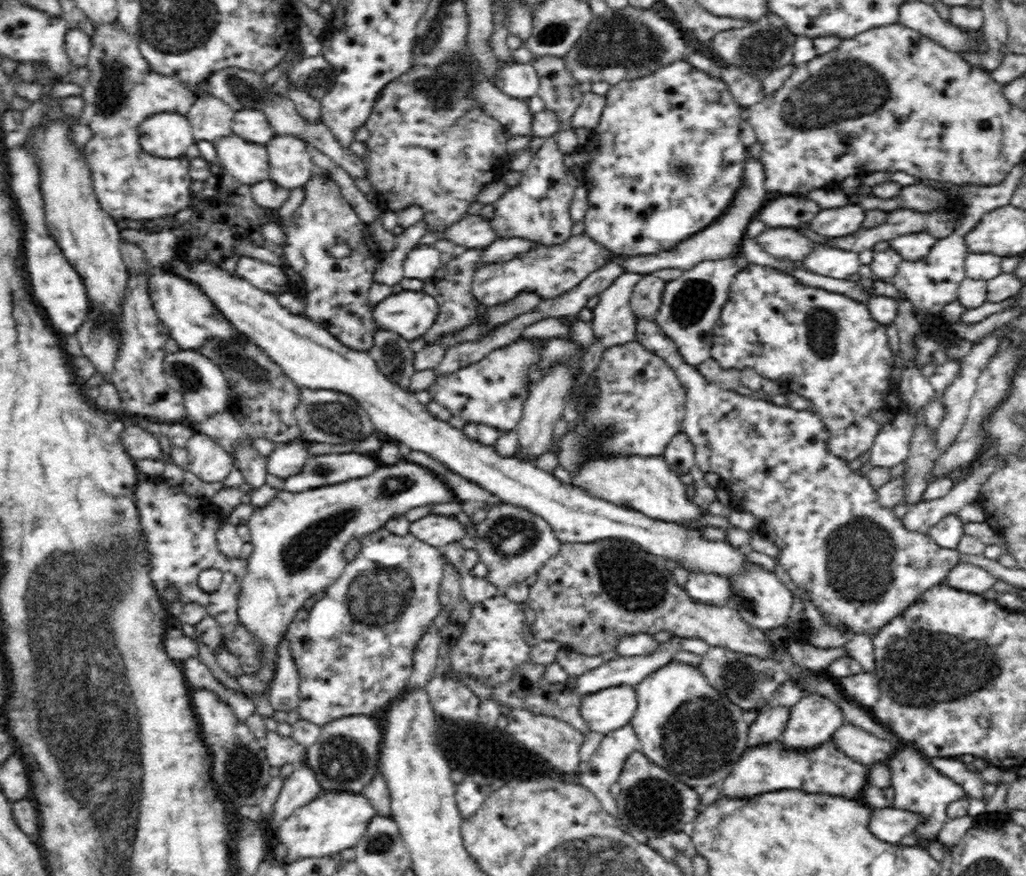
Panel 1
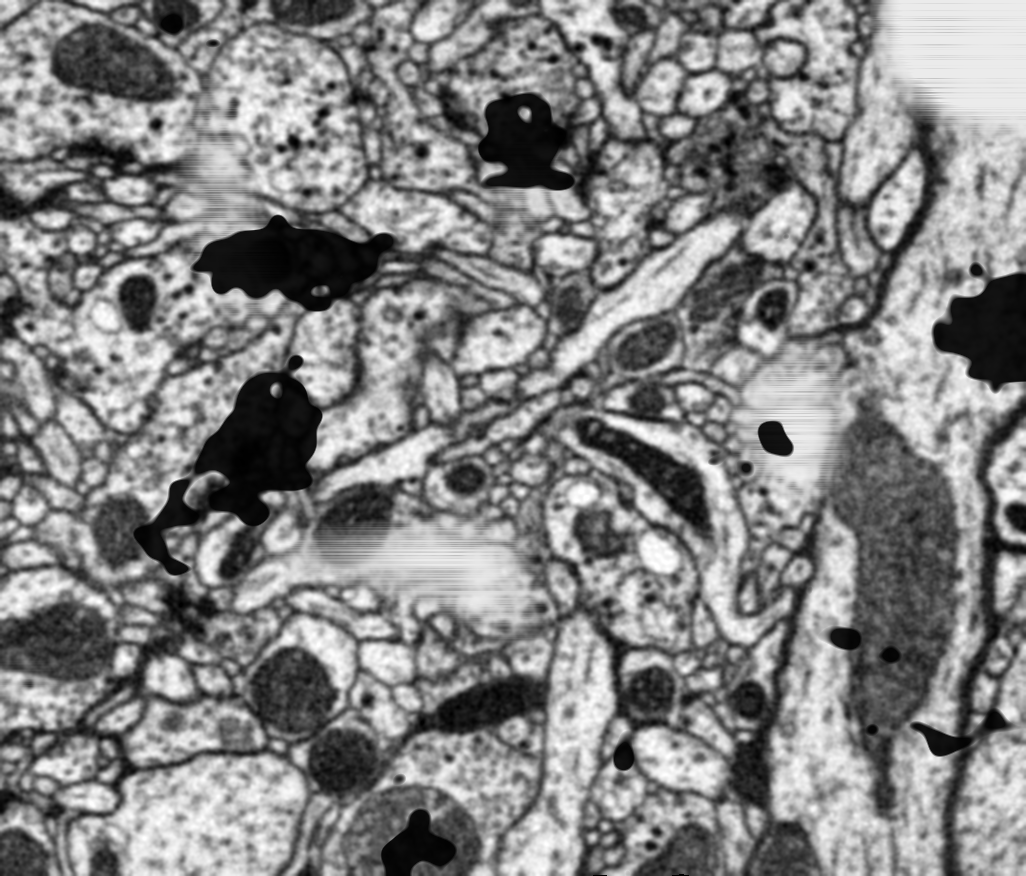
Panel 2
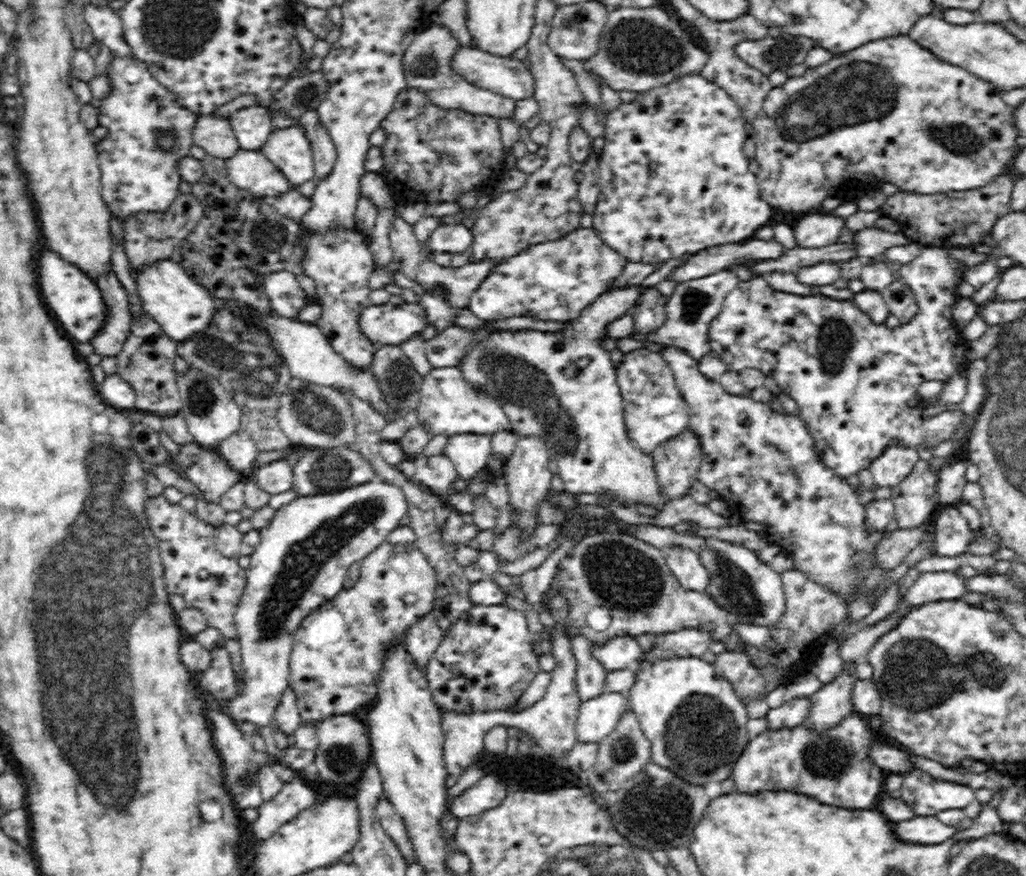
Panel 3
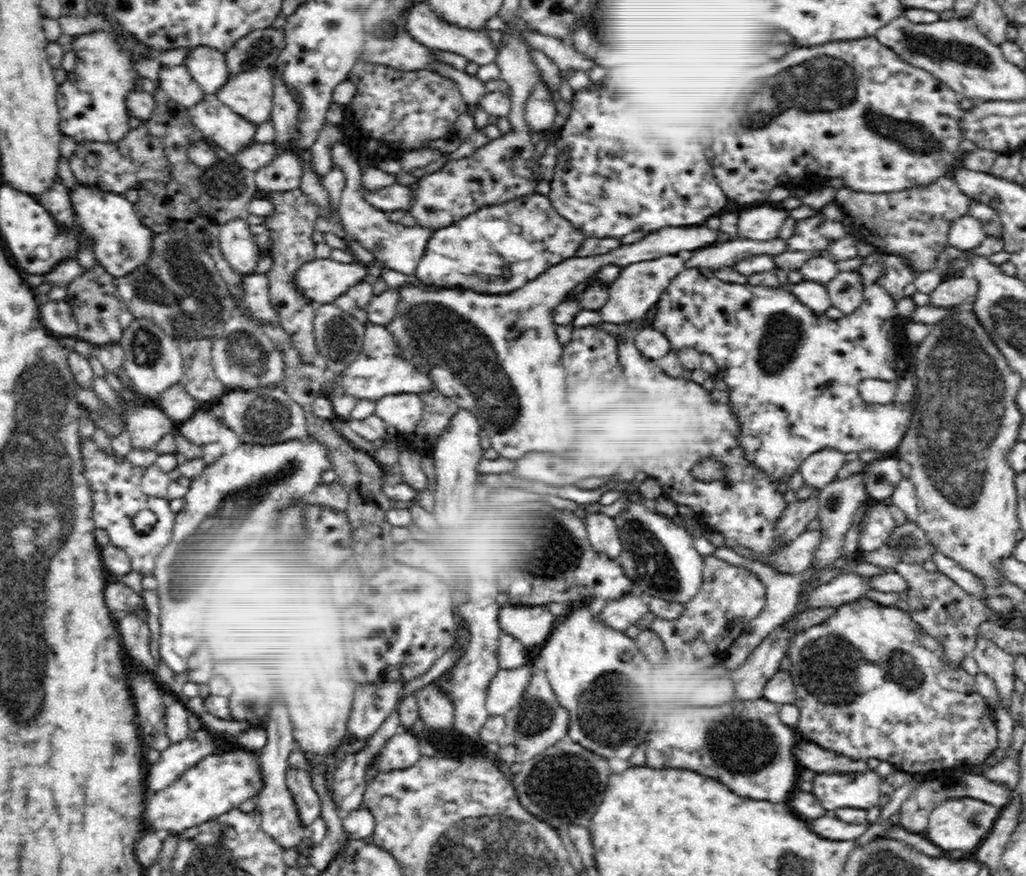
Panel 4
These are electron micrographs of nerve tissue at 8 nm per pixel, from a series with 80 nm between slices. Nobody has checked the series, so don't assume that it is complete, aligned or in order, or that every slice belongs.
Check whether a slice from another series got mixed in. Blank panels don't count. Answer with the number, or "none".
none

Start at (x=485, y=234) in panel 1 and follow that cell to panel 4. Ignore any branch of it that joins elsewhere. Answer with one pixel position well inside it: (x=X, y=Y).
(x=397, y=197)

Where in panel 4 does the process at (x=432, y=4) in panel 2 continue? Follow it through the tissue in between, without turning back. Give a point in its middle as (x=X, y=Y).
(x=422, y=24)

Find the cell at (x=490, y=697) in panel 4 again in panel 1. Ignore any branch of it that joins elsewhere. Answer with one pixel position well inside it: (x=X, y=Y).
(x=610, y=709)

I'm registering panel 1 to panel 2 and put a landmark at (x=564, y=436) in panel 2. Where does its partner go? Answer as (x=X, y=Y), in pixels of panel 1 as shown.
(x=411, y=500)

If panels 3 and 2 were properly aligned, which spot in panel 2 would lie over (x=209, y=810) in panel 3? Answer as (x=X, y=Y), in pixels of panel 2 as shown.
(x=787, y=731)

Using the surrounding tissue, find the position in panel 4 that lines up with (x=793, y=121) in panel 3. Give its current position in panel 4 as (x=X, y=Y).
(x=752, y=105)

